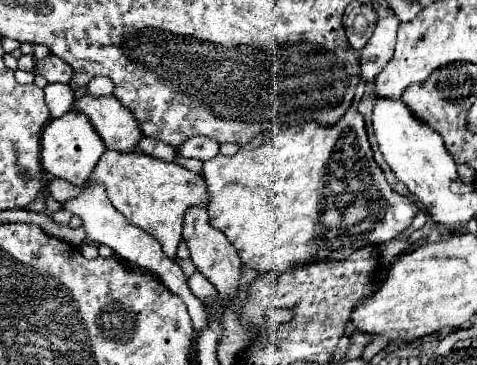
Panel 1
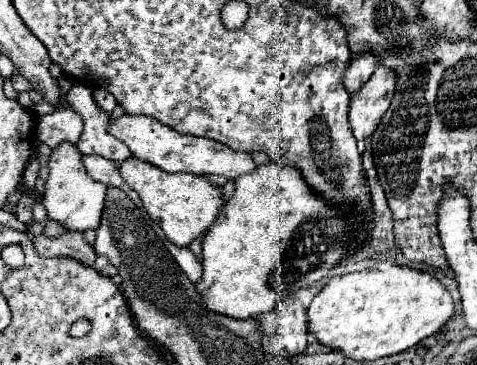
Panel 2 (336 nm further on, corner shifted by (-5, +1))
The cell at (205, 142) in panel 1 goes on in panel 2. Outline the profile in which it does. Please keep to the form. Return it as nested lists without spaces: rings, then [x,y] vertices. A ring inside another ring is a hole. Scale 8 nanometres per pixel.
[[[122,115],[118,119],[110,119],[108,123],[108,133],[114,135],[116,139],[124,141],[132,155],[152,163],[160,169],[164,169],[166,173],[180,173],[180,171],[190,171],[196,175],[222,175],[226,179],[236,179],[244,173],[252,173],[256,169],[256,163],[252,161],[250,153],[244,151],[234,151],[228,149],[226,145],[218,143],[218,141],[210,141],[210,139],[200,139],[200,137],[190,137],[190,135],[182,135],[182,133],[174,133],[170,127],[162,125],[160,121],[148,117],[148,115]]]

